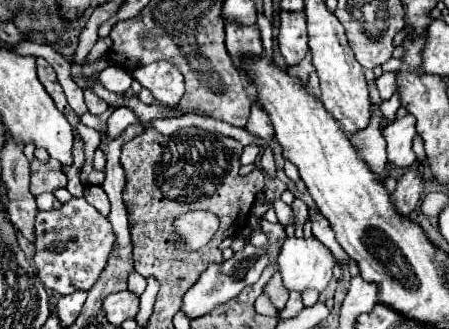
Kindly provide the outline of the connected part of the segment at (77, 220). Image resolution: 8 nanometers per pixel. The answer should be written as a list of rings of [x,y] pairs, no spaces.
[[[73,198],[59,208],[49,212],[39,212],[35,220],[35,268],[39,280],[59,292],[71,294],[75,290],[89,290],[91,284],[101,274],[107,256],[113,248],[115,236],[111,232],[111,222],[93,208],[85,198]]]

